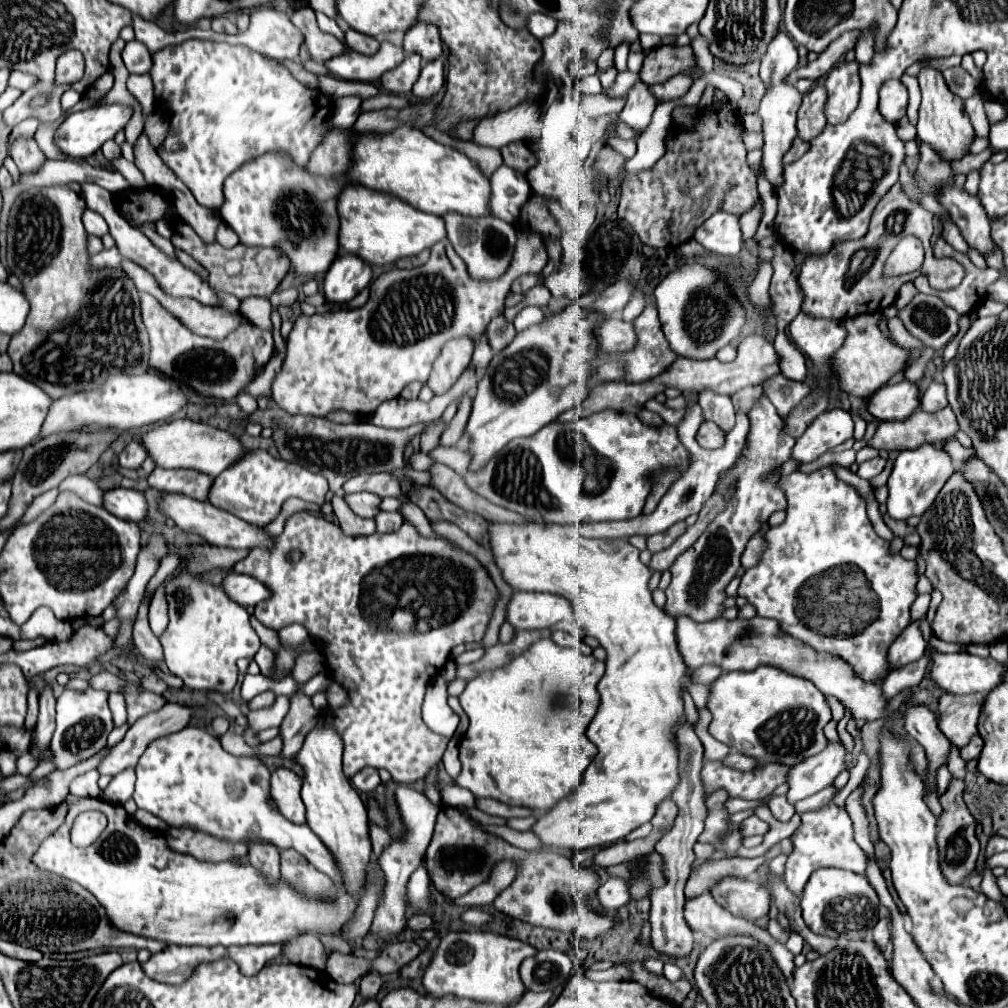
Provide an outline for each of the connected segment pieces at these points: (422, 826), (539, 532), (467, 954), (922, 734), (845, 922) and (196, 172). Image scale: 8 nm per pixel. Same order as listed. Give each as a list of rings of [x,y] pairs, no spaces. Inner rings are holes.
[[[398,787],[396,789],[396,799],[402,811],[402,819],[406,823],[406,835],[402,841],[394,841],[392,845],[388,845],[388,849],[382,853],[382,857],[378,859],[384,873],[386,873],[386,893],[382,897],[382,901],[378,903],[370,933],[378,939],[388,939],[388,937],[396,937],[404,931],[406,927],[406,909],[408,909],[408,879],[412,875],[412,871],[422,863],[424,851],[432,839],[434,833],[434,823],[436,823],[436,815],[440,811],[438,805],[430,803],[428,797],[424,797],[422,793],[410,789],[410,787]]]
[[[490,525],[490,551],[504,581],[514,591],[546,591],[562,595],[572,603],[574,621],[578,627],[600,641],[606,649],[606,673],[598,683],[602,703],[588,727],[588,739],[598,747],[598,755],[586,769],[578,789],[566,799],[558,801],[554,809],[542,813],[532,825],[532,833],[540,837],[546,847],[558,849],[594,849],[622,841],[632,829],[652,819],[656,805],[670,797],[678,785],[678,749],[674,731],[684,721],[684,703],[680,679],[686,671],[682,655],[676,645],[676,623],[670,615],[658,609],[648,591],[650,569],[642,565],[640,551],[628,539],[588,539],[582,537],[574,525]]]
[[[450,931],[446,937],[442,937],[432,963],[424,973],[424,987],[430,995],[436,997],[454,993],[474,1001],[512,1005],[524,993],[518,967],[526,957],[534,953],[538,951],[532,945],[506,935],[490,931]]]
[[[924,705],[908,707],[904,731],[926,749],[926,759],[930,761],[930,781],[936,781],[938,769],[948,763],[950,741],[944,737],[944,733],[940,733],[934,713]]]
[[[818,869],[806,883],[800,907],[804,923],[814,933],[834,939],[848,931],[868,931],[878,923],[878,895],[874,887],[864,875],[842,869]]]
[[[190,39],[154,53],[152,61],[150,77],[154,81],[154,95],[156,101],[164,101],[170,121],[168,135],[156,151],[174,175],[184,181],[196,201],[212,210],[221,208],[224,181],[242,163],[264,153],[288,153],[296,165],[306,165],[310,153],[322,143],[322,137],[334,129],[328,119],[316,119],[318,105],[312,89],[296,81],[286,67],[264,59],[260,53],[254,53],[244,45]]]

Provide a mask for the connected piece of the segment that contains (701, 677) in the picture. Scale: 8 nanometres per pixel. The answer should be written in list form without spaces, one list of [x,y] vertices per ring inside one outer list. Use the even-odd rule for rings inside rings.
[[[704,665],[702,669],[696,669],[690,679],[700,685],[710,685],[710,681],[716,681],[720,675],[722,675],[722,669],[714,667],[714,665]]]

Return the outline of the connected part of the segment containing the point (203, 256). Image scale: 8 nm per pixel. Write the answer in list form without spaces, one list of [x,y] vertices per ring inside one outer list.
[[[172,215],[172,219],[168,221],[170,229],[172,229],[172,245],[184,253],[188,253],[192,259],[196,259],[200,265],[204,265],[210,273],[208,283],[222,293],[230,293],[238,299],[246,299],[246,297],[270,297],[276,287],[280,285],[280,281],[286,277],[286,273],[290,271],[290,261],[286,261],[284,253],[278,253],[278,249],[270,247],[270,249],[254,249],[248,245],[238,245],[234,249],[226,249],[222,245],[214,243],[204,243],[194,229],[182,221],[178,215]]]

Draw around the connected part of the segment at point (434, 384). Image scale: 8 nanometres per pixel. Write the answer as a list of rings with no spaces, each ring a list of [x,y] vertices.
[[[458,337],[454,341],[448,341],[442,347],[442,353],[436,357],[434,369],[426,385],[436,395],[446,393],[462,375],[462,371],[470,365],[472,351],[474,351],[474,341],[470,341],[470,337]]]

